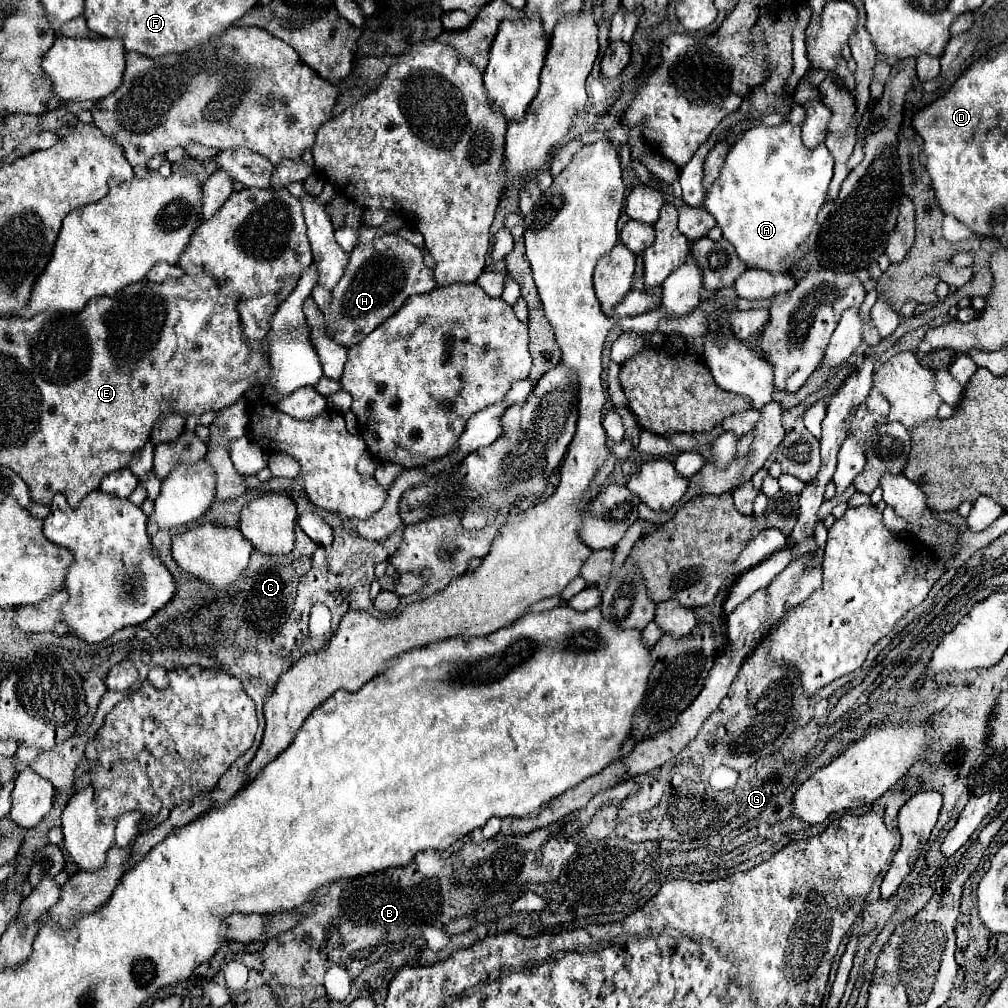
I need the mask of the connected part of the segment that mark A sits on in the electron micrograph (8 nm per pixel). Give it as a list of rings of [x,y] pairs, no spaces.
[[[783,122],[777,126],[759,124],[747,130],[729,150],[719,178],[711,186],[711,192],[705,198],[705,208],[715,216],[717,226],[723,230],[723,238],[729,240],[739,258],[751,268],[763,268],[771,272],[783,270],[783,260],[795,254],[799,246],[809,238],[817,228],[817,214],[825,204],[827,186],[831,182],[834,159],[831,152],[819,144],[807,148],[801,142],[801,132],[797,124]]]

